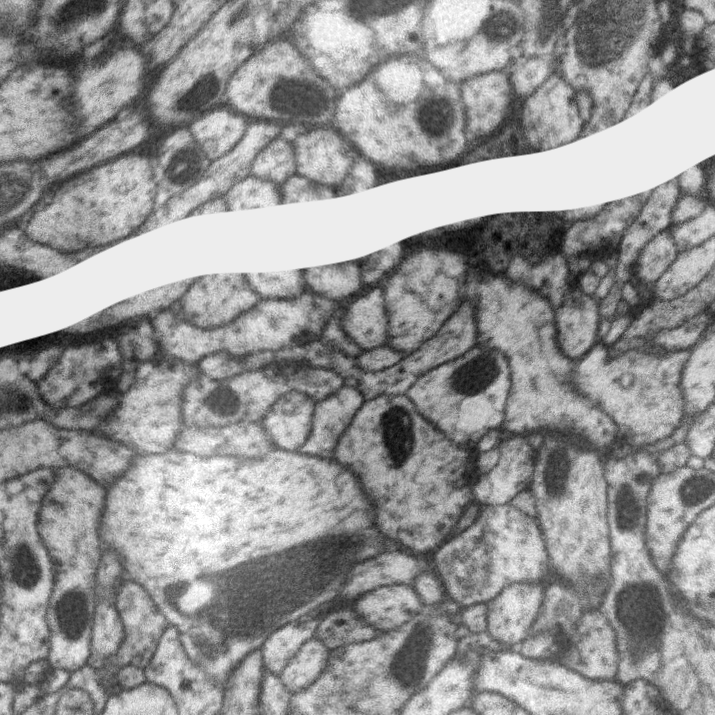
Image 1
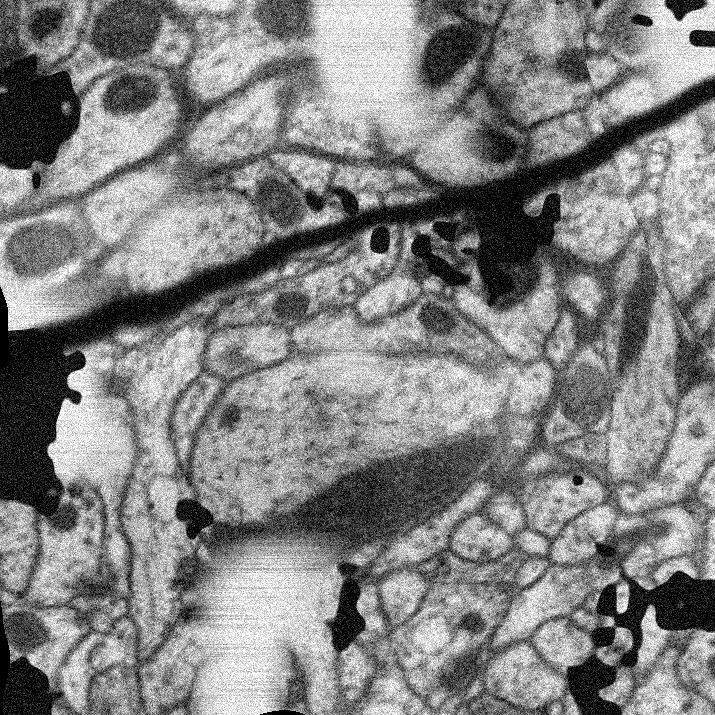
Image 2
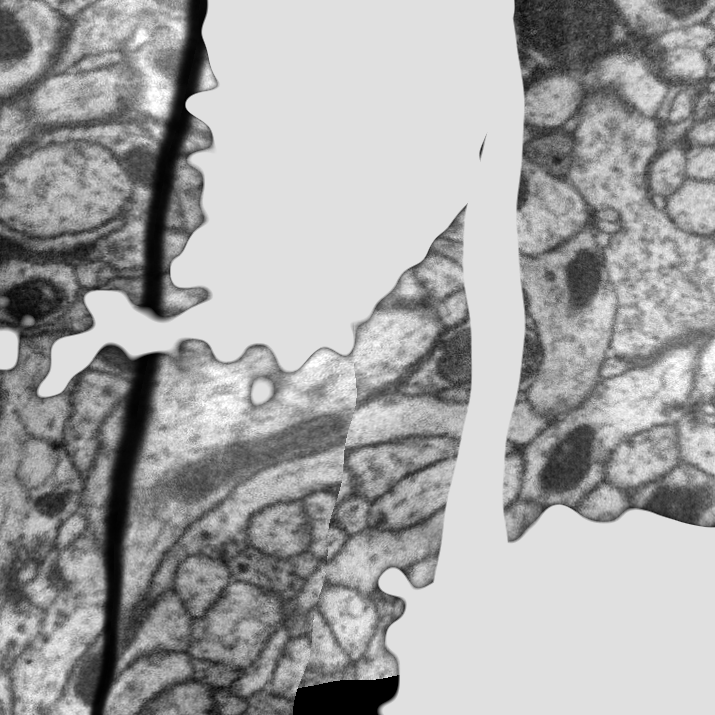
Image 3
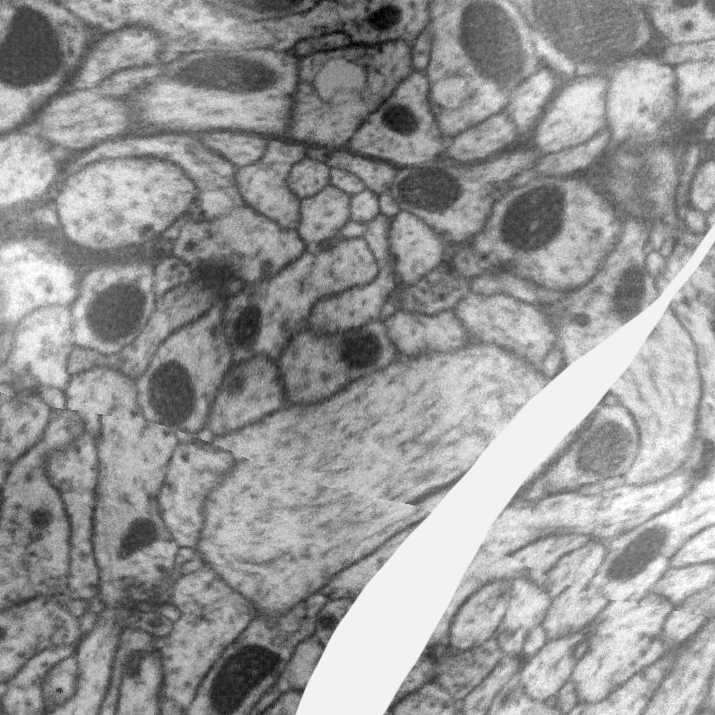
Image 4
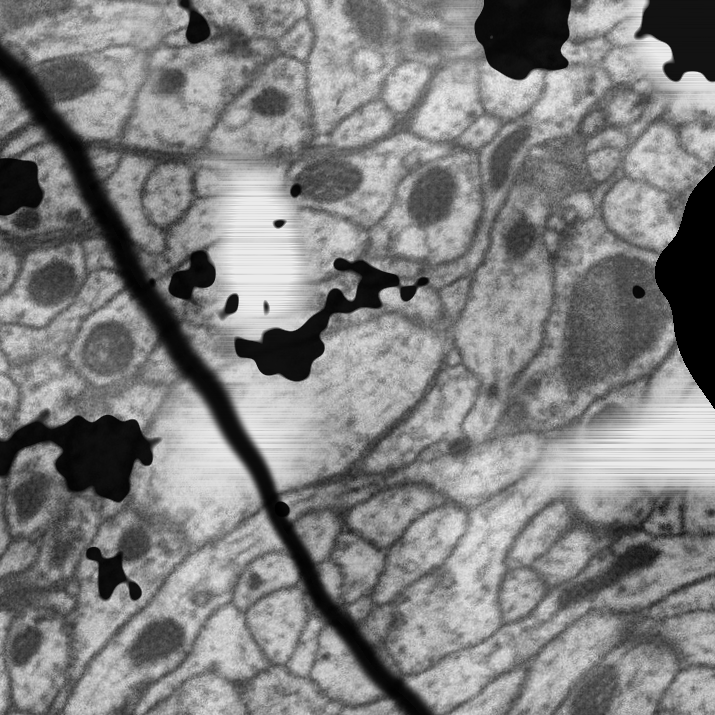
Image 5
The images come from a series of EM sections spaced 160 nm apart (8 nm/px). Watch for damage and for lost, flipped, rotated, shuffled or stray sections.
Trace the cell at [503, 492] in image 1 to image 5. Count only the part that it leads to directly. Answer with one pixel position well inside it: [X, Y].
[439, 418]

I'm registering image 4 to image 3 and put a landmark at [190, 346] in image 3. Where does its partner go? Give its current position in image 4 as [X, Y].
[306, 396]

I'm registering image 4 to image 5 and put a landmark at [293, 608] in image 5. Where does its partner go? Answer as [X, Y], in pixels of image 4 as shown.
[428, 708]

